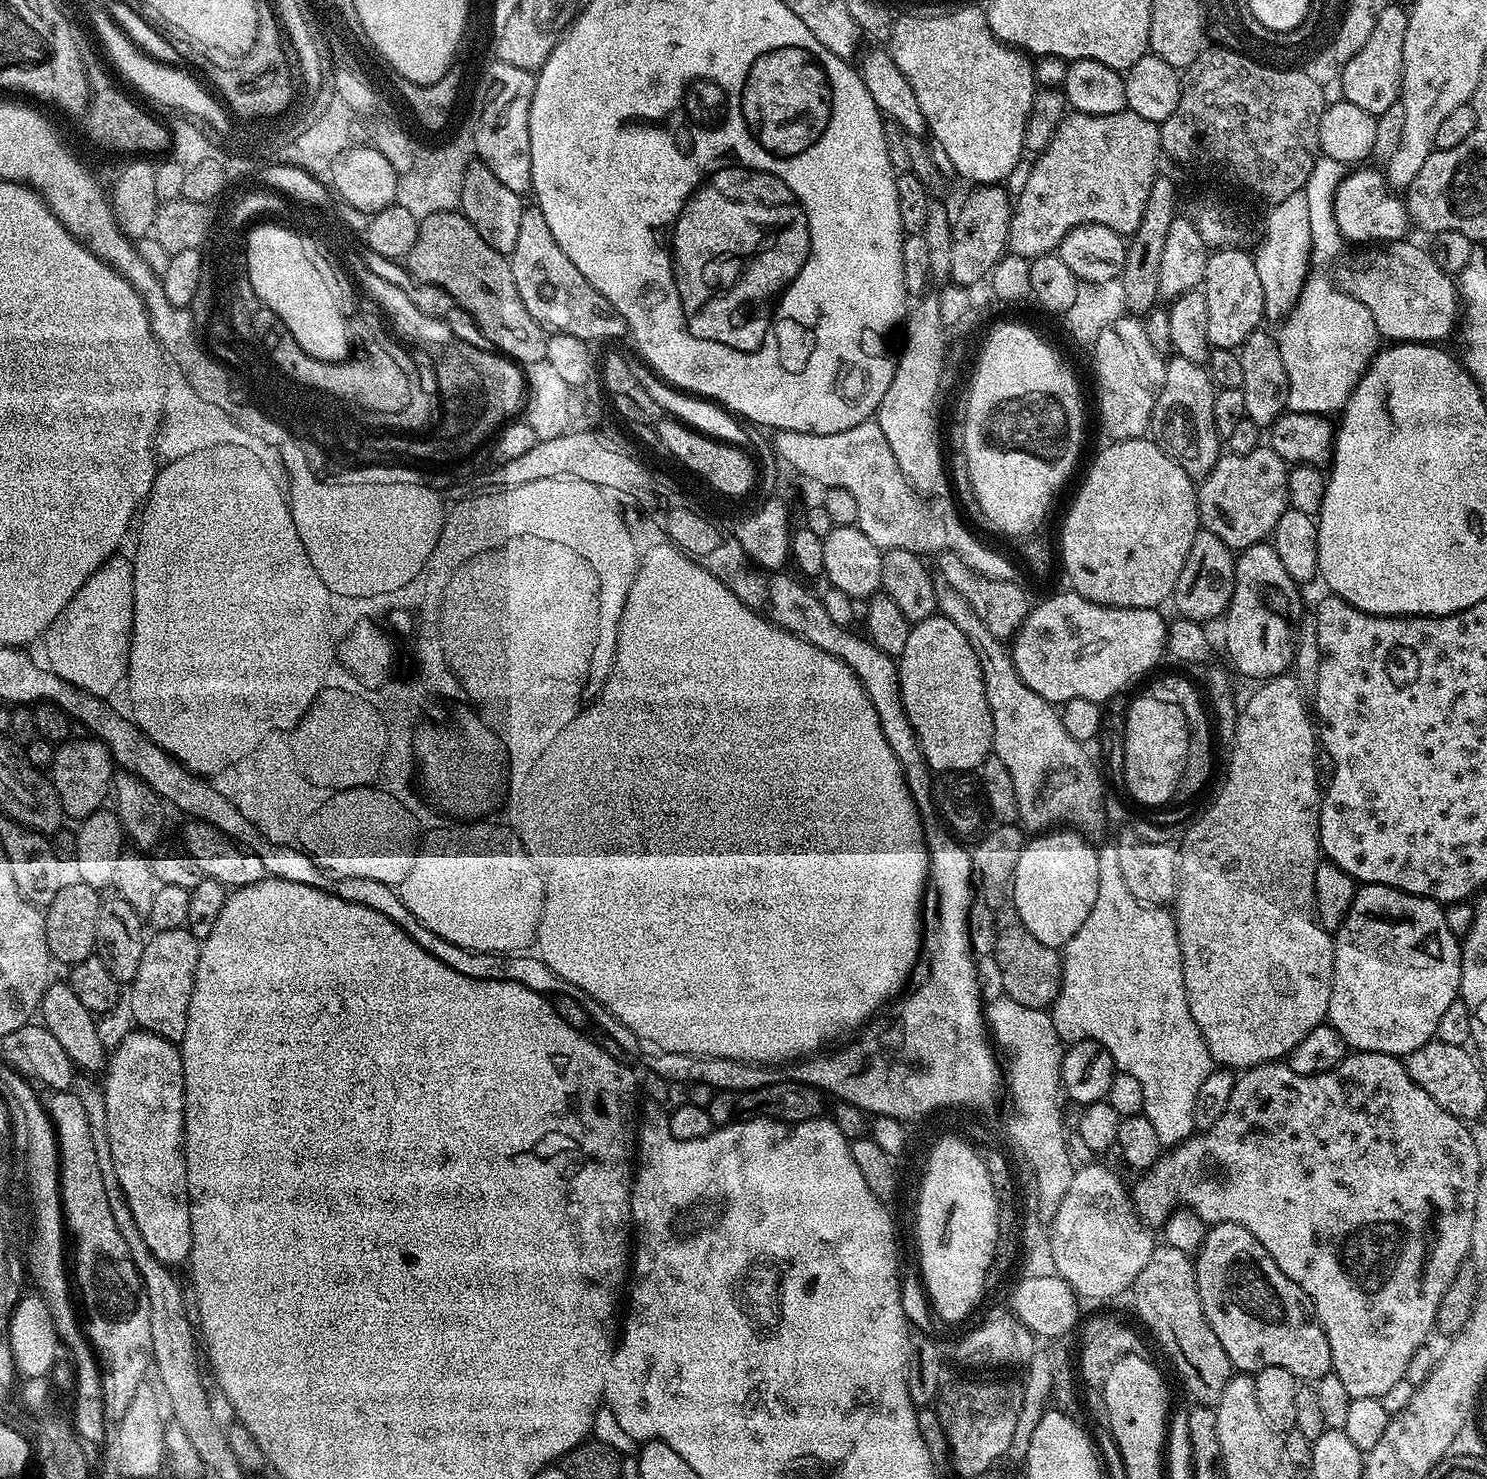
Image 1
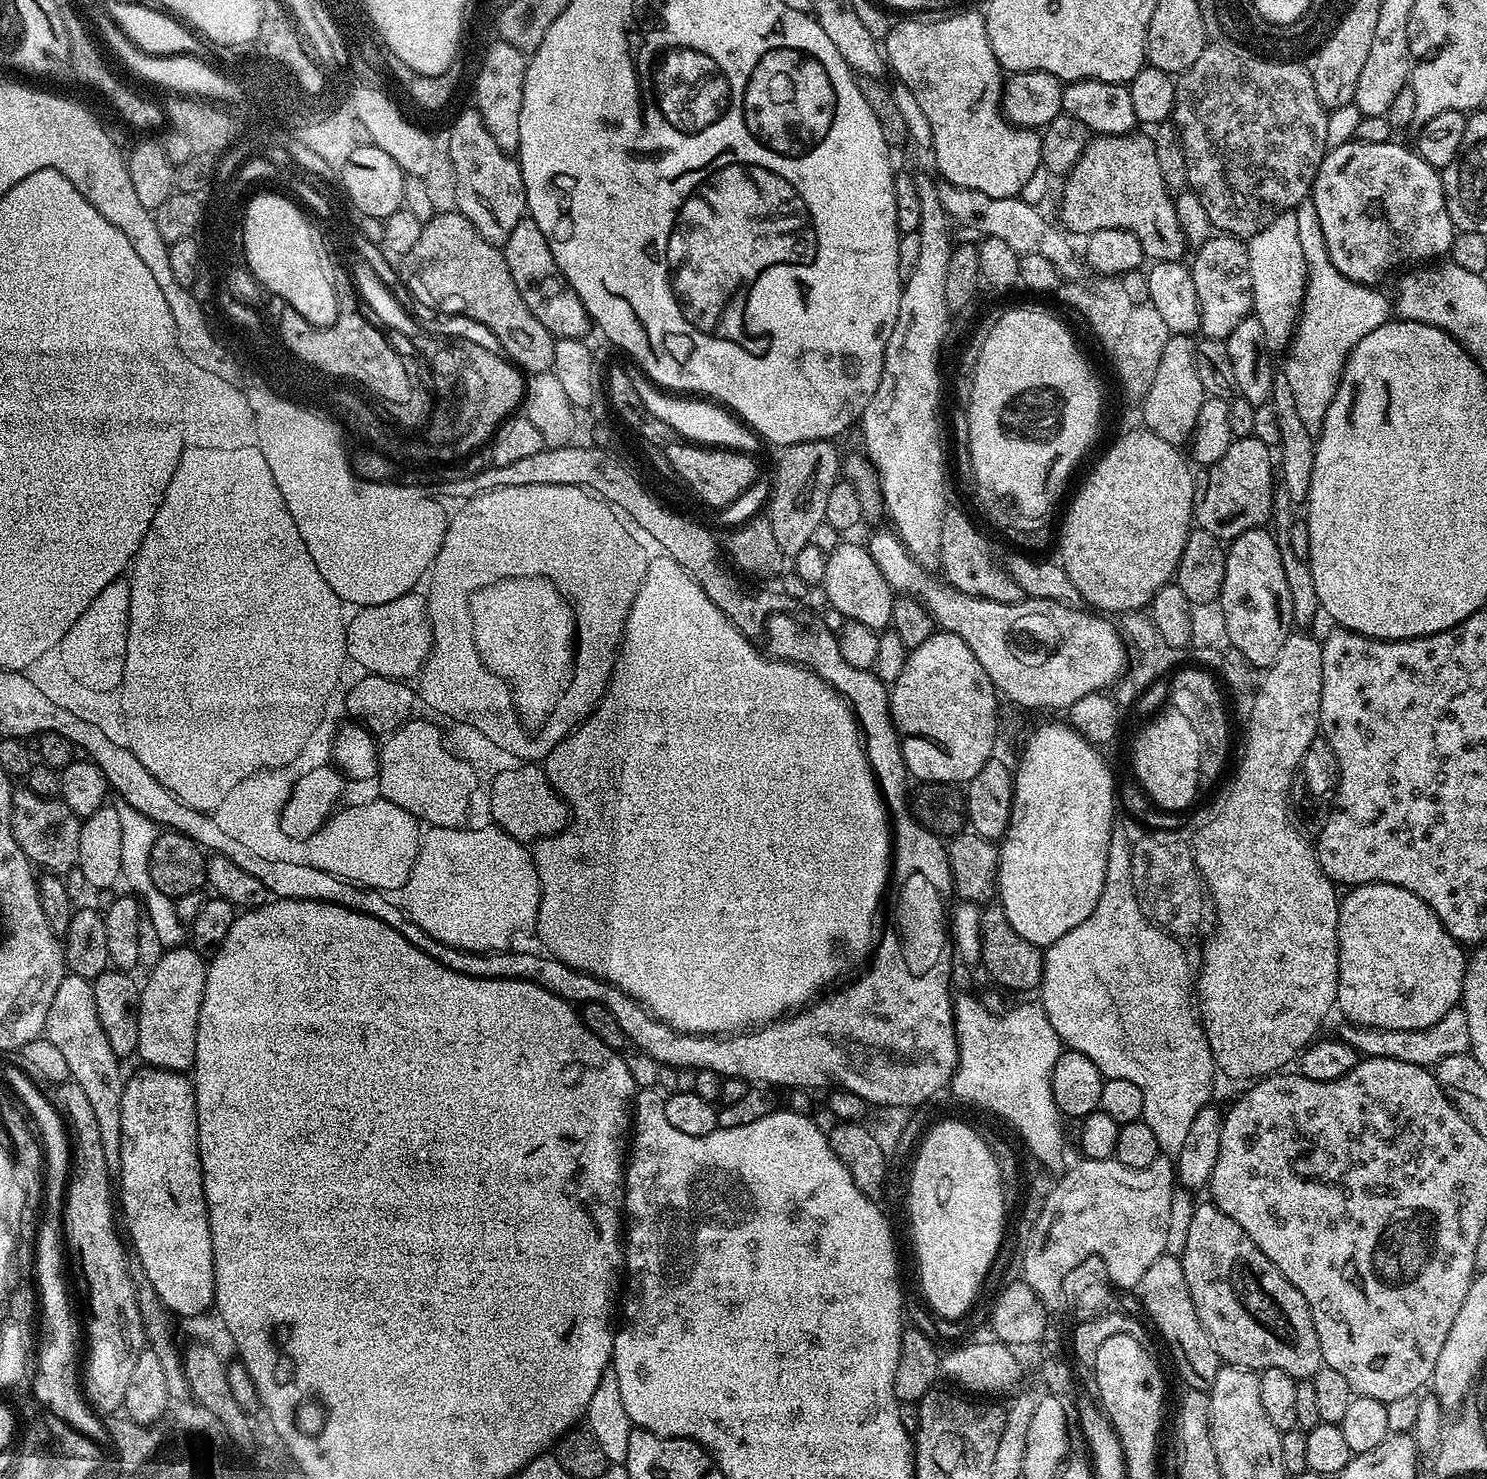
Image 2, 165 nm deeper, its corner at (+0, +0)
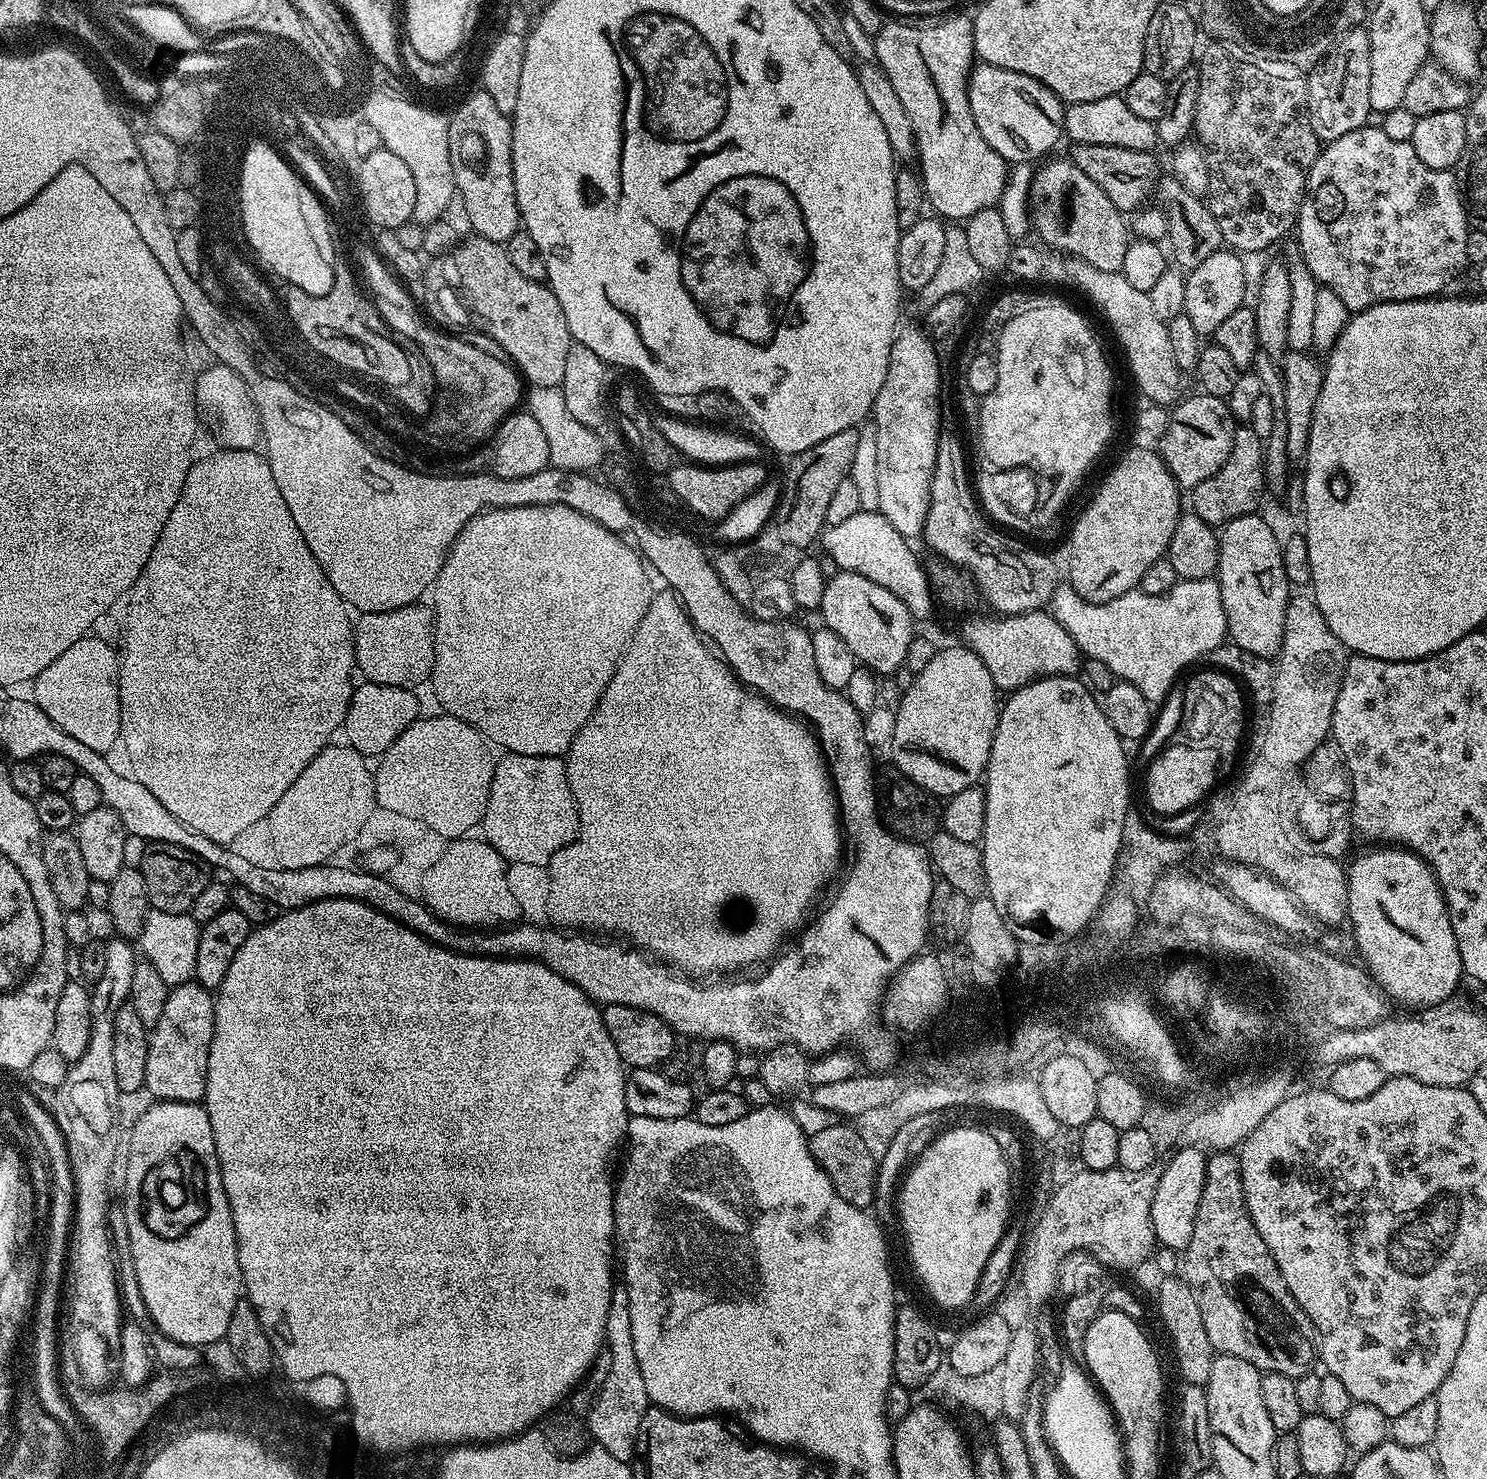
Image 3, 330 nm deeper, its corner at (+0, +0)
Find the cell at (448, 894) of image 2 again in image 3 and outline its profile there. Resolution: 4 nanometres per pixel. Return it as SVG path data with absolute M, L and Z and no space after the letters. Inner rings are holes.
M472 839L451 841L448 849L433 859L430 870L426 870L418 885L422 903L435 916L465 930L495 930L501 926L511 926L517 923L516 900L512 900L512 892L508 892L508 884L504 884L500 854L487 839Z

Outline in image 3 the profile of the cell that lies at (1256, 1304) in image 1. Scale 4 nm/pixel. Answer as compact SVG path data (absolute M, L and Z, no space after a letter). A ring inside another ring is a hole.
M1235 1151L1212 1152L1208 1156L1206 1186L1194 1218L1194 1235L1182 1249L1182 1279L1190 1286L1194 1302L1198 1302L1202 1326L1206 1326L1206 1338L1210 1338L1213 1353L1242 1358L1261 1373L1277 1372L1295 1378L1313 1371L1312 1360L1314 1364L1318 1344L1312 1323L1302 1306L1294 1302L1294 1294L1290 1294L1278 1262L1274 1262L1274 1254L1270 1254L1262 1234L1258 1234L1258 1226L1250 1218L1242 1190L1240 1158Z

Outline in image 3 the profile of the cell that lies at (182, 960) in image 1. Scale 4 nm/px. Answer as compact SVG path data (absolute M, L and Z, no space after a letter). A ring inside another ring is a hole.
M189 982L187 984L177 984L169 991L166 998L166 1006L162 1010L162 1018L158 1018L155 1028L151 1029L148 1038L148 1053L146 1054L146 1082L145 1090L149 1092L153 1101L157 1100L173 1100L174 1102L190 1102L191 1104L199 1104L203 1101L206 1094L206 1066L210 1062L210 1042L214 1038L214 1010L216 1009L216 1001L213 993L209 989L204 988L201 984Z

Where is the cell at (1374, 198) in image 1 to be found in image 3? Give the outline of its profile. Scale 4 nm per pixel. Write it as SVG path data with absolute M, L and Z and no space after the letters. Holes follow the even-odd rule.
M1365 126L1358 130L1350 130L1350 134L1342 134L1342 138L1329 140L1320 149L1320 157L1308 175L1308 185L1304 191L1304 200L1300 203L1300 218L1296 222L1294 236L1300 239L1299 259L1310 270L1317 285L1329 288L1348 307L1349 313L1355 314L1375 304L1385 304L1391 300L1423 300L1443 293L1444 288L1463 268L1469 267L1466 258L1466 238L1470 231L1468 212L1464 209L1464 201L1459 183L1451 171L1434 170L1414 154L1411 142L1394 142L1384 132L1383 127Z

